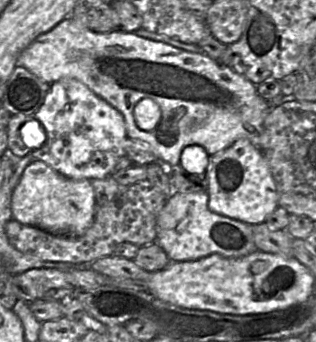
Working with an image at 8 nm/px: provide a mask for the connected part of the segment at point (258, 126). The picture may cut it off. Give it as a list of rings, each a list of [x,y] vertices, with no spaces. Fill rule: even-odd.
[[[68,16],[51,30],[37,36],[21,52],[17,65],[24,66],[49,84],[62,78],[72,78],[82,82],[95,95],[121,113],[127,138],[147,145],[158,162],[167,168],[180,166],[182,150],[191,145],[201,147],[208,157],[211,157],[231,146],[236,140],[245,138],[261,150],[263,123],[271,109],[269,101],[257,94],[256,85],[248,79],[237,74],[230,67],[215,62],[206,54],[185,51],[122,30],[96,33]],[[142,99],[151,99],[161,111],[160,121],[151,131],[139,129],[134,122],[133,109]]]

